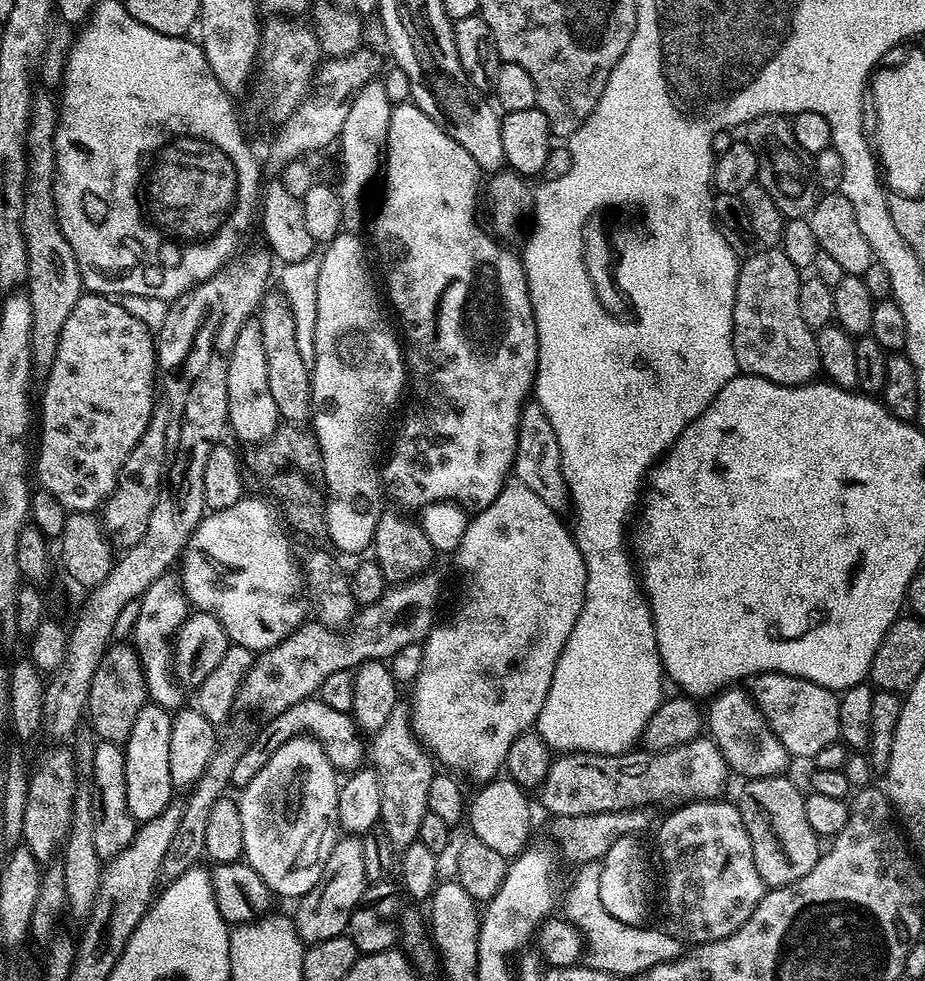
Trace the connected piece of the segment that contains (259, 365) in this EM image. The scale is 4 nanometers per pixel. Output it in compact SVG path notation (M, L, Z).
M256 322L241 327L232 347L228 362L228 423L238 439L260 445L272 439L281 423L280 411L274 406L274 394L270 392L266 346Z

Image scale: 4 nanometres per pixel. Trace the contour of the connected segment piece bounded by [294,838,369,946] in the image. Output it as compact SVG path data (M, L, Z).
M337 839L328 859L328 866L331 872L327 879L311 892L299 897L297 903L300 905L296 908L296 916L294 915L294 927L297 936L308 946L345 935L352 923L352 915L361 907L363 900L360 899L364 896L364 888L369 887L364 865L364 846L359 839Z

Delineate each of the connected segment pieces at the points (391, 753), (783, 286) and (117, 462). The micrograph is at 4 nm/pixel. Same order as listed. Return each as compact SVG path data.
M404 702L394 706L386 724L380 732L375 733L374 740L377 764L375 767L378 769L382 794L380 824L388 831L389 838L397 844L398 849L404 850L409 844L417 843L422 820L430 811L428 795L434 775L434 757L416 737L416 731L412 728L412 713L409 705Z
M779 247L760 250L757 256L741 263L736 279L736 301L732 319L732 345L736 354L736 366L741 373L760 376L771 384L781 386L803 386L817 379L816 371L821 371L822 368L820 347L813 329L807 328L809 325L800 314L801 287L801 269L797 268Z
M84 294L80 300L70 310L66 318L65 325L62 326L61 340L59 346L54 350L56 362L52 368L56 378L54 382L54 393L48 398L50 407L52 407L51 421L48 427L41 433L38 444L42 450L38 452L37 471L40 470L40 480L43 491L48 492L58 501L69 513L95 513L107 501L108 497L116 491L116 481L120 479L122 466L127 462L128 456L136 446L138 446L148 425L154 419L152 412L152 399L156 396L156 372L158 373L158 348L154 343L154 336L150 329L138 317L132 316L123 309L120 303L115 299L109 298L104 294Z

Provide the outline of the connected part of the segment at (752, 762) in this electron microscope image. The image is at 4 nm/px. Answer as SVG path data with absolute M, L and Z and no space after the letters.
M729 686L723 692L711 697L712 704L706 708L706 728L710 731L710 739L719 746L726 758L729 769L745 781L758 778L774 778L783 776L789 770L790 757L786 746L778 742L778 738L770 730L770 726L760 713L760 708L747 691L740 686Z

